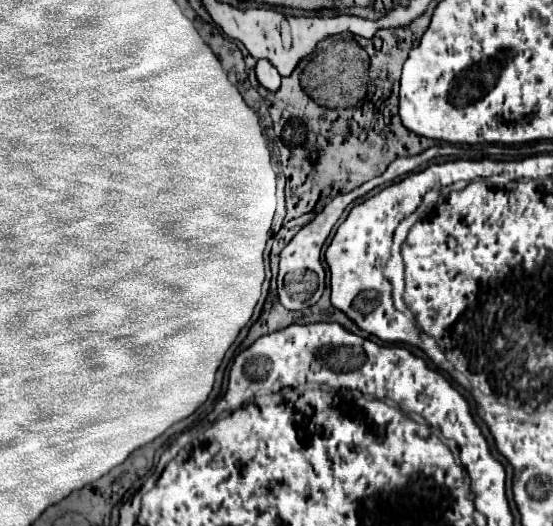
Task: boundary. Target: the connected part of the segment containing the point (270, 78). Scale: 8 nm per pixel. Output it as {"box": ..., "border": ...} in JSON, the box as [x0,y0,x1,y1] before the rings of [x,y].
{"box":[255,59,281,91],"border":[[[259,59],[255,71],[257,71],[259,83],[261,83],[267,91],[279,91],[279,87],[281,87],[281,75],[279,75],[279,71],[277,71],[271,63],[267,63],[265,59]]]}

